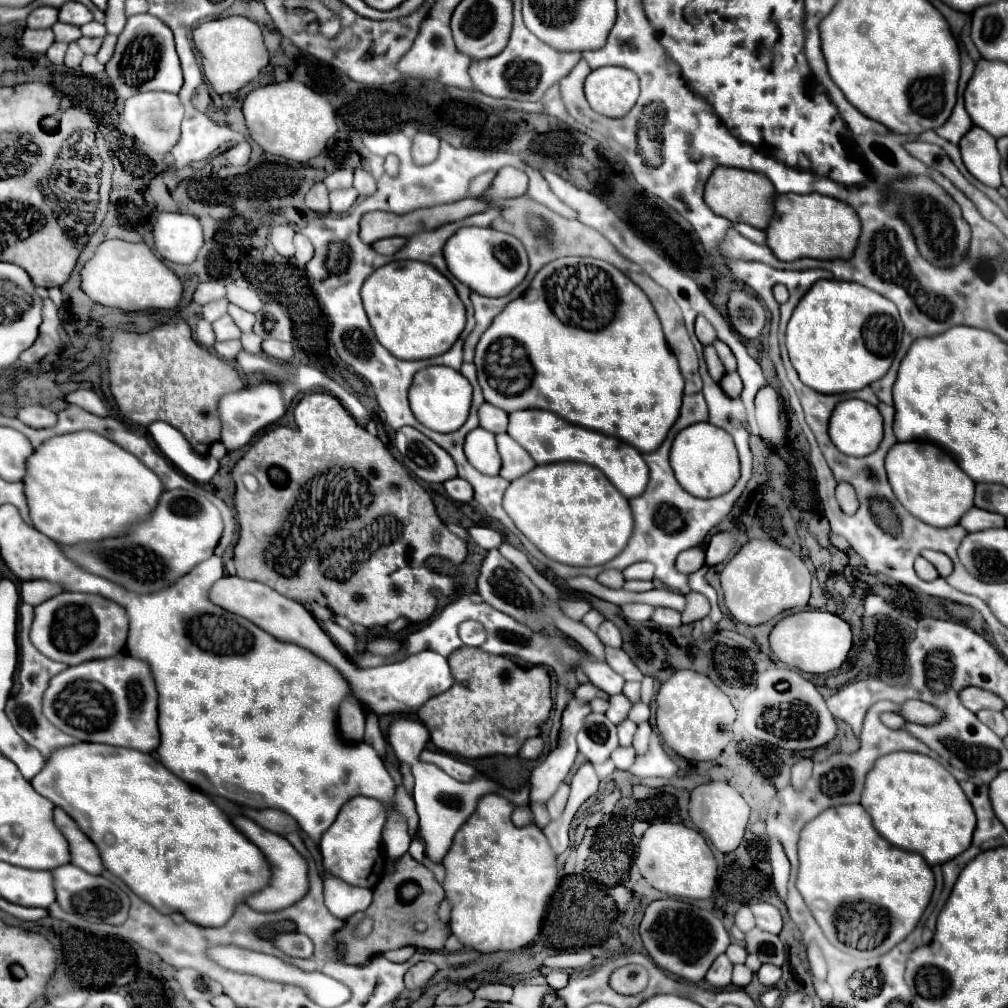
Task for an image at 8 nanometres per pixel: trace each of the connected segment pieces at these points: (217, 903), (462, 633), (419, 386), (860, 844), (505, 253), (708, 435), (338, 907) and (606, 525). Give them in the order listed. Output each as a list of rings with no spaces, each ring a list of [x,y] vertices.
[[[77,743],[71,747],[63,747],[57,749],[49,759],[47,765],[41,773],[37,773],[31,779],[31,785],[37,793],[45,795],[47,799],[51,799],[55,805],[63,807],[65,811],[69,811],[71,817],[75,817],[75,821],[79,823],[79,827],[93,839],[93,843],[97,843],[99,851],[101,851],[101,859],[105,863],[105,867],[119,879],[123,879],[129,889],[133,893],[137,893],[143,901],[147,901],[149,905],[153,905],[157,911],[161,913],[183,913],[187,917],[187,921],[199,925],[199,927],[223,927],[231,915],[235,913],[235,907],[245,903],[245,899],[261,889],[265,889],[269,885],[271,879],[271,865],[265,859],[265,855],[259,851],[259,847],[255,847],[249,839],[243,837],[243,833],[233,825],[233,821],[199,789],[191,787],[189,783],[183,783],[183,779],[179,779],[177,775],[171,775],[171,771],[167,771],[167,767],[163,767],[163,763],[159,763],[153,755],[149,753],[141,753],[135,749],[125,749],[125,747],[111,747],[111,745],[99,745],[99,743]]]
[[[465,621],[459,627],[459,637],[461,637],[461,641],[465,645],[481,647],[485,643],[485,639],[487,639],[487,633],[485,633],[483,625],[477,625],[475,621]]]
[[[431,365],[415,375],[413,385],[409,389],[409,403],[411,411],[425,427],[439,433],[451,433],[457,431],[467,421],[471,409],[471,393],[473,393],[471,383],[463,379],[459,371],[445,365]]]
[[[839,805],[823,811],[819,817],[809,821],[799,839],[799,875],[797,889],[801,891],[807,907],[811,909],[817,923],[827,931],[831,927],[831,919],[835,919],[835,911],[845,903],[861,901],[867,907],[867,915],[871,915],[871,951],[867,955],[883,955],[893,945],[903,941],[919,923],[925,907],[929,905],[935,877],[927,861],[919,853],[911,853],[905,849],[897,849],[887,839],[883,839],[873,823],[869,813],[861,805]]]
[[[463,227],[445,243],[445,259],[449,271],[485,297],[503,297],[511,293],[527,275],[529,259],[523,243],[509,233],[491,227]]]
[[[695,423],[687,429],[679,431],[673,447],[671,447],[671,467],[675,471],[675,479],[687,493],[693,497],[719,497],[727,493],[739,479],[739,455],[735,443],[727,431],[711,425],[711,423]]]
[[[325,873],[323,877],[323,885],[327,909],[343,921],[353,913],[365,911],[373,899],[371,889],[347,885],[337,877],[331,877],[329,873]]]
[[[587,463],[537,465],[527,475],[511,481],[503,497],[503,509],[543,555],[575,567],[609,563],[623,551],[633,533],[629,501],[599,469]]]

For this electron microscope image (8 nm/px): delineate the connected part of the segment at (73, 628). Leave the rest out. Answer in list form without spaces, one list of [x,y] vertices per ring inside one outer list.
[[[61,593],[35,607],[31,641],[49,659],[79,665],[121,653],[127,643],[127,631],[127,613],[119,603],[91,593]]]

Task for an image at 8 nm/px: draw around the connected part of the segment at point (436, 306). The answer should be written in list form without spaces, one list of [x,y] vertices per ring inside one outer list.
[[[391,261],[363,283],[363,307],[383,347],[399,359],[429,359],[451,349],[465,329],[465,305],[451,281],[429,263]]]

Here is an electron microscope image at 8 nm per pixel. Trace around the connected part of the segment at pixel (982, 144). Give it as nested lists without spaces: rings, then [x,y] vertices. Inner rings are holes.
[[[973,127],[959,143],[963,163],[967,171],[979,179],[983,185],[1001,187],[1001,173],[999,173],[999,151],[997,139],[981,127]]]

